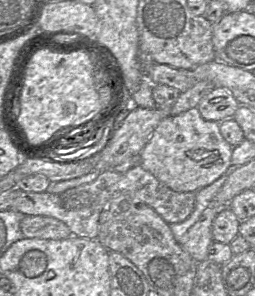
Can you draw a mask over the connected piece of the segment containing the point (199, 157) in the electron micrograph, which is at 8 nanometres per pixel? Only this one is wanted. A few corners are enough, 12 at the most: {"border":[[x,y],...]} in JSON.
{"border":[[197,107],[163,119],[141,166],[197,192],[232,165],[220,122]]}

